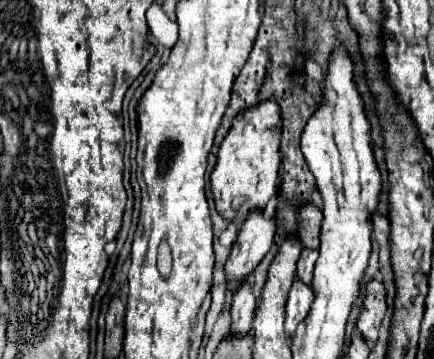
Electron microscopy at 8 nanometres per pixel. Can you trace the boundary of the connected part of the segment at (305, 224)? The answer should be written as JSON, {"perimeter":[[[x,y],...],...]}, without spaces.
{"perimeter":[[[305,205],[303,209],[299,209],[299,239],[303,243],[303,247],[307,249],[317,249],[319,247],[319,227],[323,221],[323,213],[317,205]]]}

